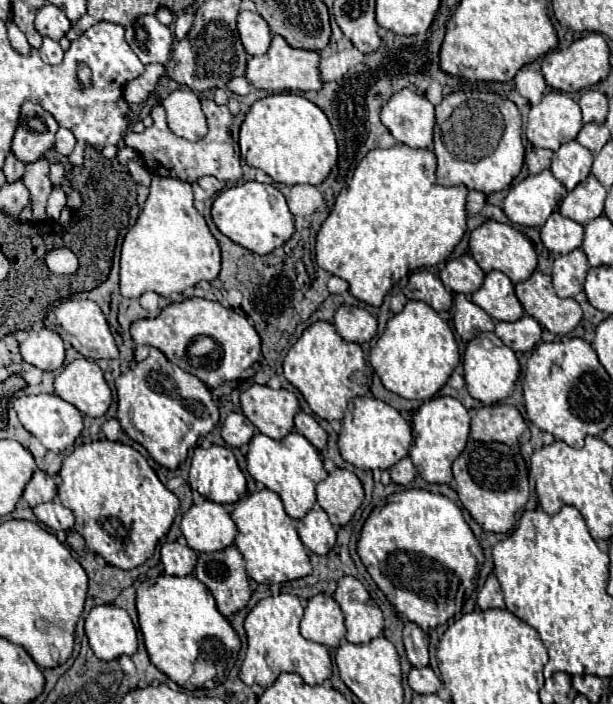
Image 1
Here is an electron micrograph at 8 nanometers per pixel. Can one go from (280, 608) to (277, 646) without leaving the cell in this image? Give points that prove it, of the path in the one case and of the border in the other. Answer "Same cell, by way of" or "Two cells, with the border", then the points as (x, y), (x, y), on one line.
Same cell, by way of (287, 613)

